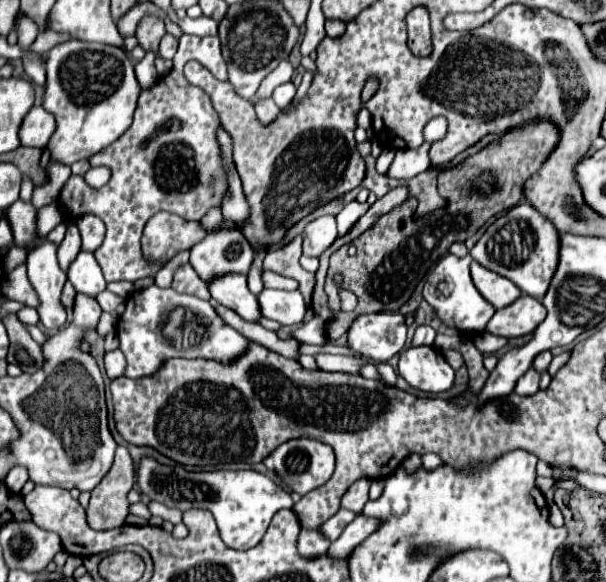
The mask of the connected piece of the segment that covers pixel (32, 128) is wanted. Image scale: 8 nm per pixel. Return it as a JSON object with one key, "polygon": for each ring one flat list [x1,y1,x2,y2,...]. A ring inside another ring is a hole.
{"polygon":[[32,107,22,121,20,141,22,141,22,145,44,149,54,131,56,131,54,115,48,113,44,107]]}

